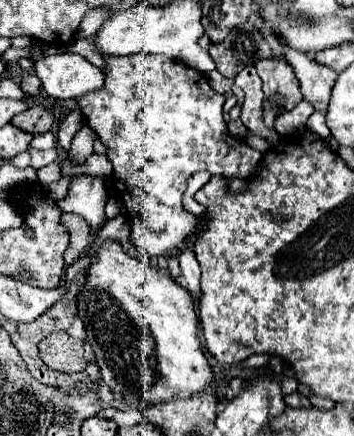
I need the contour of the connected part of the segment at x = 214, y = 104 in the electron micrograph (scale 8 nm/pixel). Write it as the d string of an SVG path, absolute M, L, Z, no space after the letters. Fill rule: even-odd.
M133 54L133 56L127 56L127 58L105 58L107 62L107 74L105 74L105 86L101 90L95 90L95 92L89 92L85 94L83 98L77 100L79 108L81 108L81 114L85 118L85 122L97 132L99 140L107 146L107 158L111 160L113 164L113 176L115 180L119 182L119 188L117 188L117 194L119 194L119 200L121 204L125 206L125 218L127 222L131 224L131 236L129 240L143 252L147 254L149 258L159 258L159 256L165 256L169 258L171 254L175 254L175 250L179 250L181 246L185 246L189 242L189 238L197 232L197 228L203 224L203 216L195 216L191 212L187 212L183 208L183 192L187 188L187 180L195 174L195 172L201 172L201 170L207 170L211 176L223 176L227 180L231 178L247 178L251 176L251 172L259 166L263 154L257 152L255 148L251 148L245 140L241 140L241 150L239 150L239 138L233 136L227 128L227 122L223 118L223 104L225 104L225 96L223 94L217 94L207 76L199 70L191 70L189 66L183 66L183 62L175 62L173 58L163 58L163 56L155 56L155 54Z

